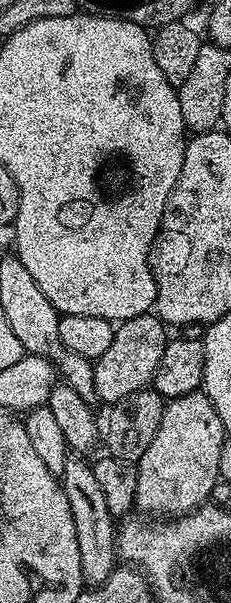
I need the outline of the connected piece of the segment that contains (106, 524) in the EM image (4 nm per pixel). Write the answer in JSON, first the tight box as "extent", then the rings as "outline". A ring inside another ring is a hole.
{"extent":[63,463,115,586],"outline":[[[66,463],[63,487],[79,542],[79,558],[81,559],[81,574],[84,583],[89,586],[102,584],[115,571],[115,563],[113,564],[113,544],[115,548],[113,518],[115,516],[110,509],[108,499],[104,497],[103,490],[100,489],[98,479],[95,478],[92,463]]]}

